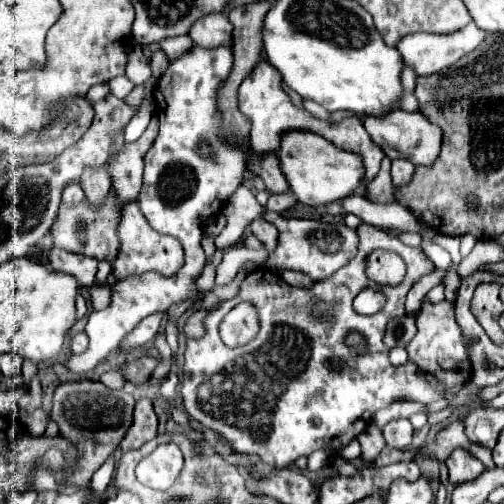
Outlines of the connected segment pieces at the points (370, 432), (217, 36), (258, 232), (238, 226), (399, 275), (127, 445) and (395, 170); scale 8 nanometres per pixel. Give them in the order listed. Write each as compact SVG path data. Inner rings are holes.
M369 425L361 435L359 435L359 443L361 443L361 459L365 463L373 463L381 449L385 447L385 439L381 435L381 429L377 429L375 425Z
M223 13L203 15L189 29L189 37L195 45L201 47L217 47L223 43L231 43L231 25Z
M269 221L267 223L251 223L251 229L253 229L253 235L263 241L267 251L273 251L277 247L279 233L277 233L277 227L273 223L269 223Z
M241 185L237 189L237 193L233 193L233 197L229 197L229 201L223 205L223 213L227 215L227 227L215 239L217 249L225 249L225 247L233 245L233 243L237 243L241 239L245 227L253 219L263 217L267 213L267 209L261 207L261 205L257 205L257 199L249 191L249 187Z
M381 249L380 258L369 256L366 260L366 275L375 283L397 285L405 277L405 273L407 273L405 261L399 255L395 255L393 251L387 251L383 255L383 249Z
M141 399L135 405L133 411L133 423L129 425L123 441L121 441L121 451L133 451L139 449L143 443L153 439L157 435L157 415L153 413L153 405L149 399Z
M395 159L393 167L391 167L391 177L393 177L393 185L403 185L411 179L413 175L413 163L407 159Z

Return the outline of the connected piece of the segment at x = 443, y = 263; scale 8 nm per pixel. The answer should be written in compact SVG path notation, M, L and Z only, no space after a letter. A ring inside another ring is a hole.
M427 229L427 231L419 233L419 235L421 235L421 249L423 249L423 253L437 265L437 269L441 269L441 271L449 269L451 267L451 257L449 257L449 253L443 247L433 243L435 233L431 229Z

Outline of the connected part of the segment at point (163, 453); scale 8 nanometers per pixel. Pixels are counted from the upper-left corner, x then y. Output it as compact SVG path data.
M173 441L159 445L147 459L141 461L139 469L143 485L165 491L175 483L183 469L183 453Z

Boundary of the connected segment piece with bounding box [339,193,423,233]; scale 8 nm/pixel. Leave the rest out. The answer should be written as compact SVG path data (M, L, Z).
M353 193L349 197L343 197L339 205L345 213L353 213L361 217L365 223L375 225L379 229L401 229L413 233L419 233L423 229L423 223L419 223L405 207L397 203L373 203Z

